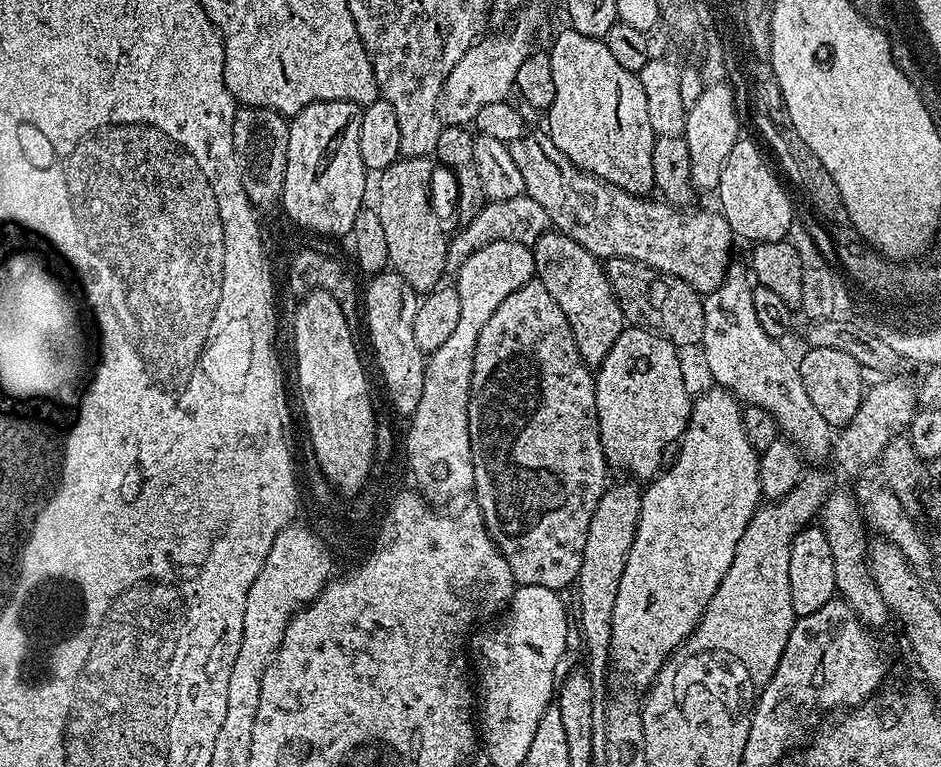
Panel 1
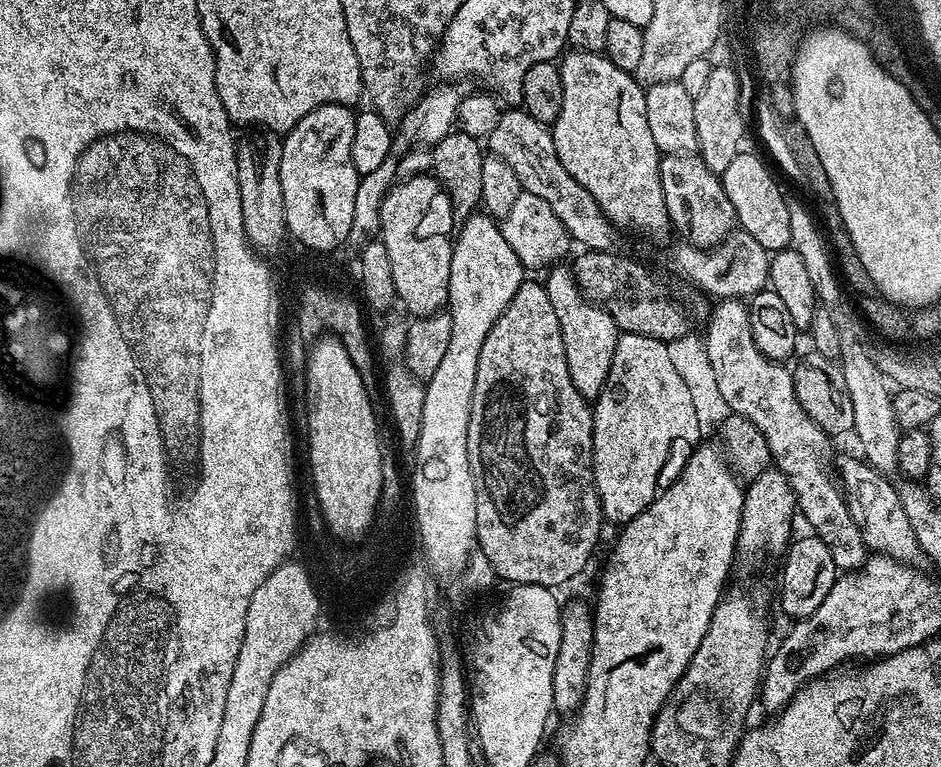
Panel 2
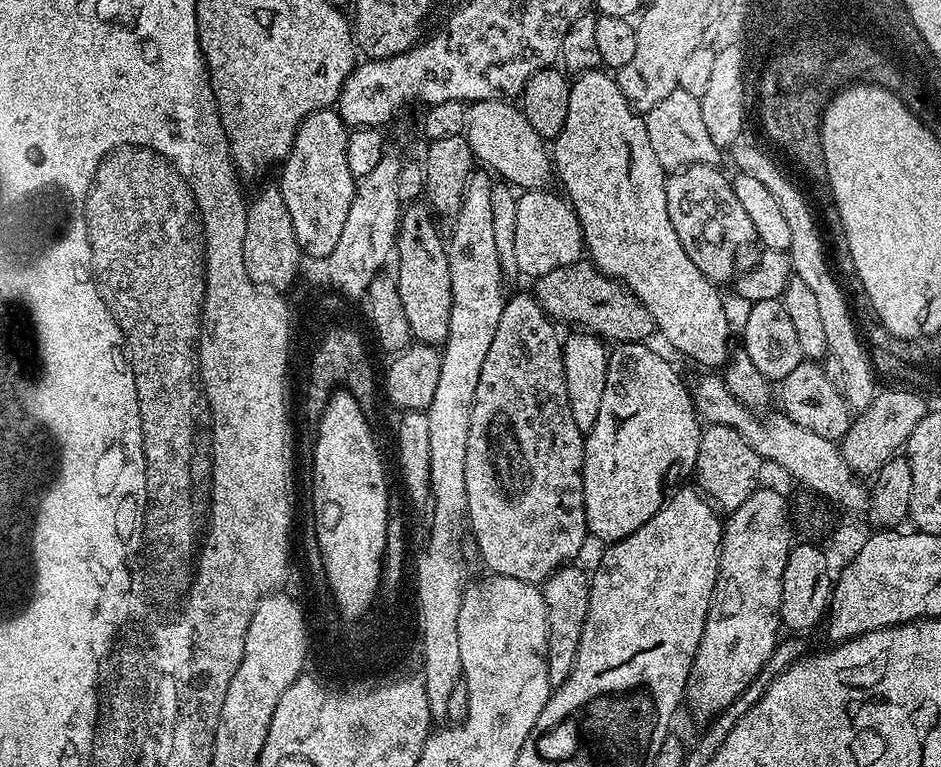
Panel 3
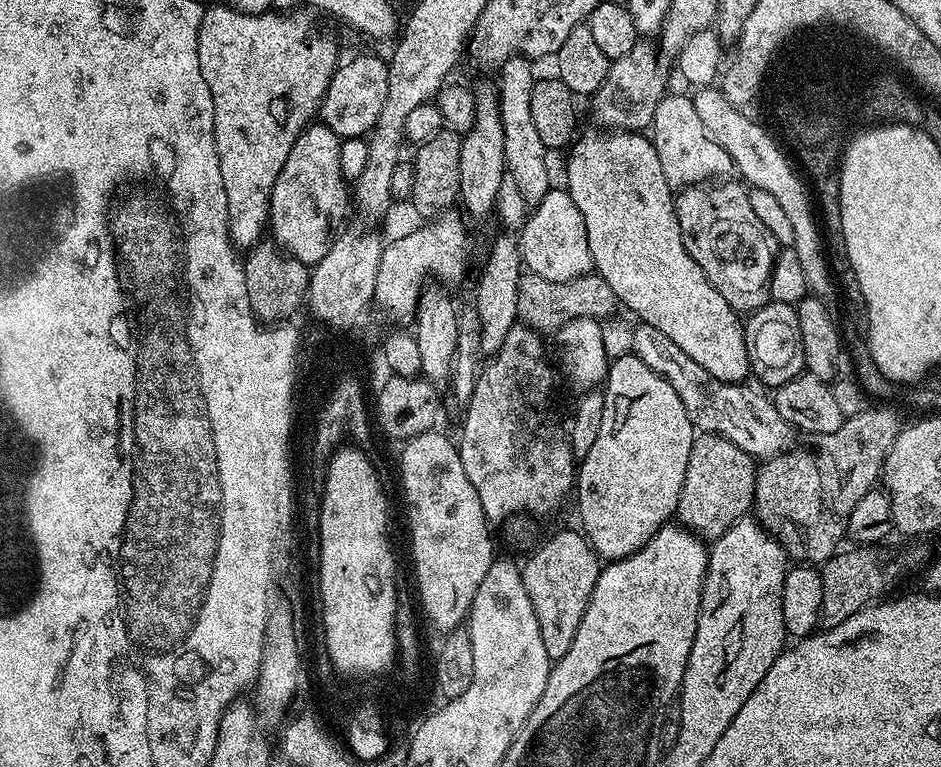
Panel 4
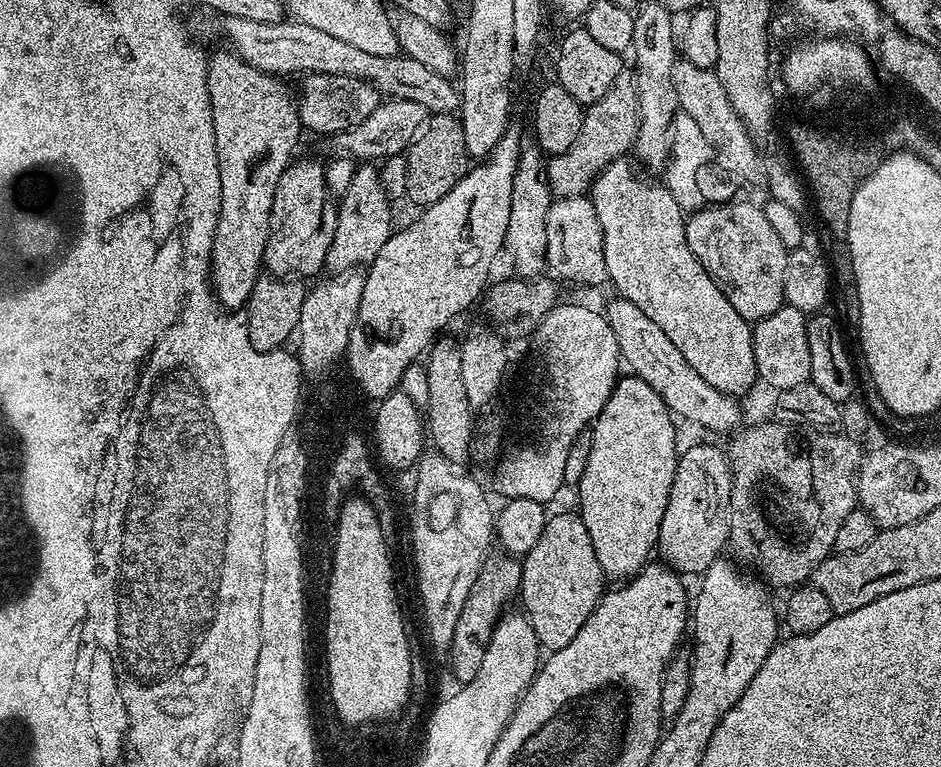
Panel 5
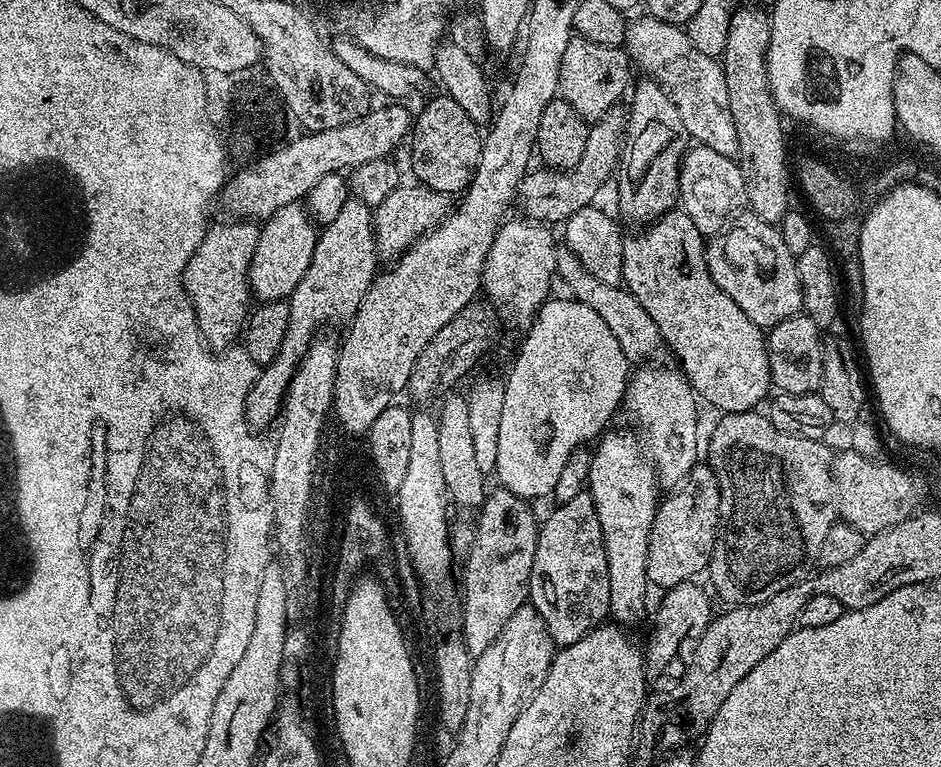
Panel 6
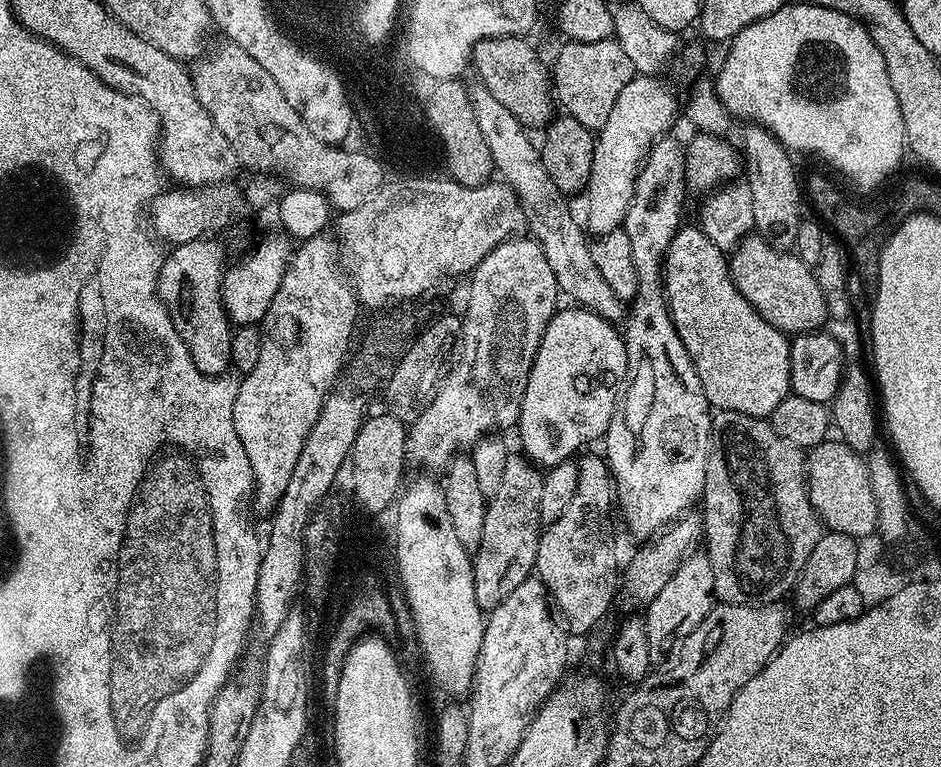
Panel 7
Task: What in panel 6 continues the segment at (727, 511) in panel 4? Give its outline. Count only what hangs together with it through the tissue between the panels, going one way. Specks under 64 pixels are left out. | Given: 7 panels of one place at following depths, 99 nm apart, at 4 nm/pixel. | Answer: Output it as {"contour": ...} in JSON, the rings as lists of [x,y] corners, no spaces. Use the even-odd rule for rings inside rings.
{"contour":[[[697,462],[685,480],[671,489],[668,497],[659,501],[654,514],[654,526],[650,526],[650,546],[646,554],[646,574],[649,585],[667,590],[679,584],[689,583],[707,569],[716,545],[716,533],[720,531],[720,491],[714,478],[714,470],[707,463]]]}

